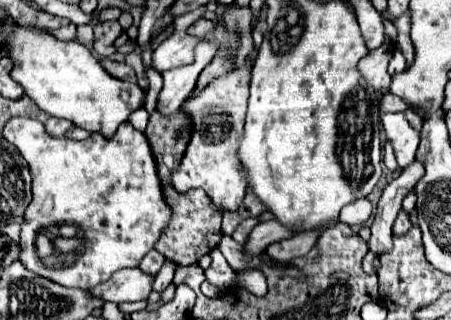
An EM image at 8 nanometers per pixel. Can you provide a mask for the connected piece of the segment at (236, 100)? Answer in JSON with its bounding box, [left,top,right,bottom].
[170,49,256,211]

